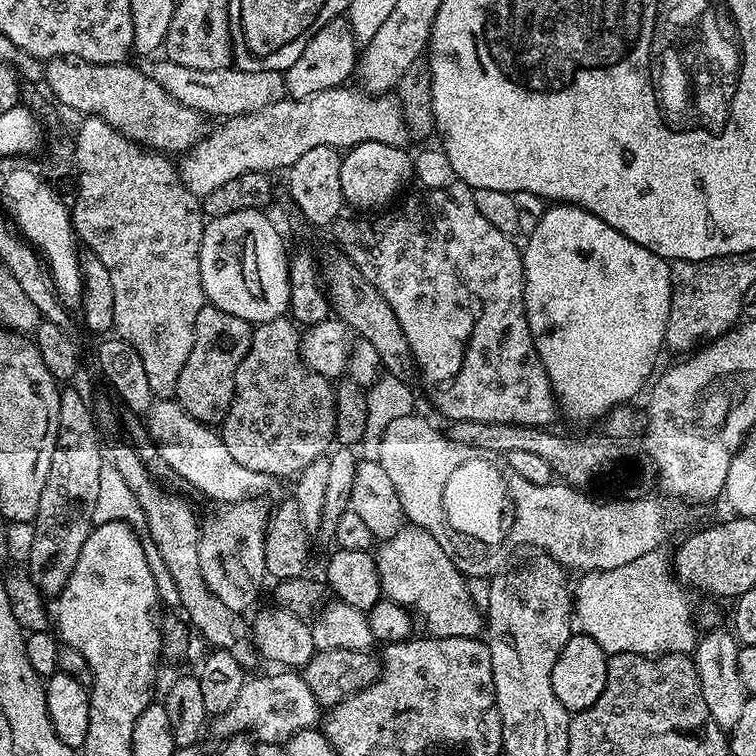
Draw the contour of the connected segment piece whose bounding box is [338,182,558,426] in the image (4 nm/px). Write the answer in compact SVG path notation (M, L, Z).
M453 182L445 188L429 188L417 191L417 196L412 196L405 202L404 208L397 212L384 210L373 220L348 220L345 219L339 225L340 241L339 247L345 256L348 256L358 270L368 281L376 287L379 292L390 302L390 310L398 314L398 323L402 325L402 334L406 334L406 342L410 342L412 359L418 369L418 376L424 379L424 388L428 391L428 396L440 407L440 412L448 422L457 420L469 420L470 422L498 422L514 423L524 425L548 426L558 416L558 401L552 392L552 383L546 374L546 366L542 366L540 355L536 352L536 347L530 334L530 326L526 318L524 309L524 258L521 249L516 248L516 240L508 236L502 230L497 230L482 218L478 211L478 206L474 206L472 189L463 182Z

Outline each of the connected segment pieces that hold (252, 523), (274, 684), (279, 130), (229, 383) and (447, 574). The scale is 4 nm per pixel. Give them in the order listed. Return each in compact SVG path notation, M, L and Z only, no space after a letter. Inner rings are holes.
M255 498L221 503L217 512L208 521L203 521L200 529L198 553L202 578L213 595L237 613L248 612L247 608L255 602L268 576L264 534L268 530L270 512L260 502Z
M276 670L273 676L258 675L253 675L253 680L252 677L245 679L234 706L213 719L215 722L213 726L211 723L210 730L212 728L220 736L219 739L225 740L229 736L249 732L259 742L274 743L321 723L322 707L299 671Z
M341 86L309 96L285 98L257 112L227 117L216 131L209 131L183 157L181 179L195 196L203 198L246 172L272 174L275 168L287 170L302 158L302 154L314 150L314 146L347 150L362 142L382 142L386 146L404 148L409 143L410 133L399 99L392 94L373 94L352 87Z
M205 303L204 308L198 310L198 322L194 326L194 346L190 350L190 358L186 358L186 366L182 366L182 374L178 374L174 397L194 419L205 425L216 426L230 410L231 400L235 396L235 371L250 350L252 329L253 325L242 318L234 318L234 314L226 314L226 310L218 310L213 304Z
M405 526L375 549L383 599L411 610L428 636L474 636L482 632L482 612L472 601L469 581L426 530Z

